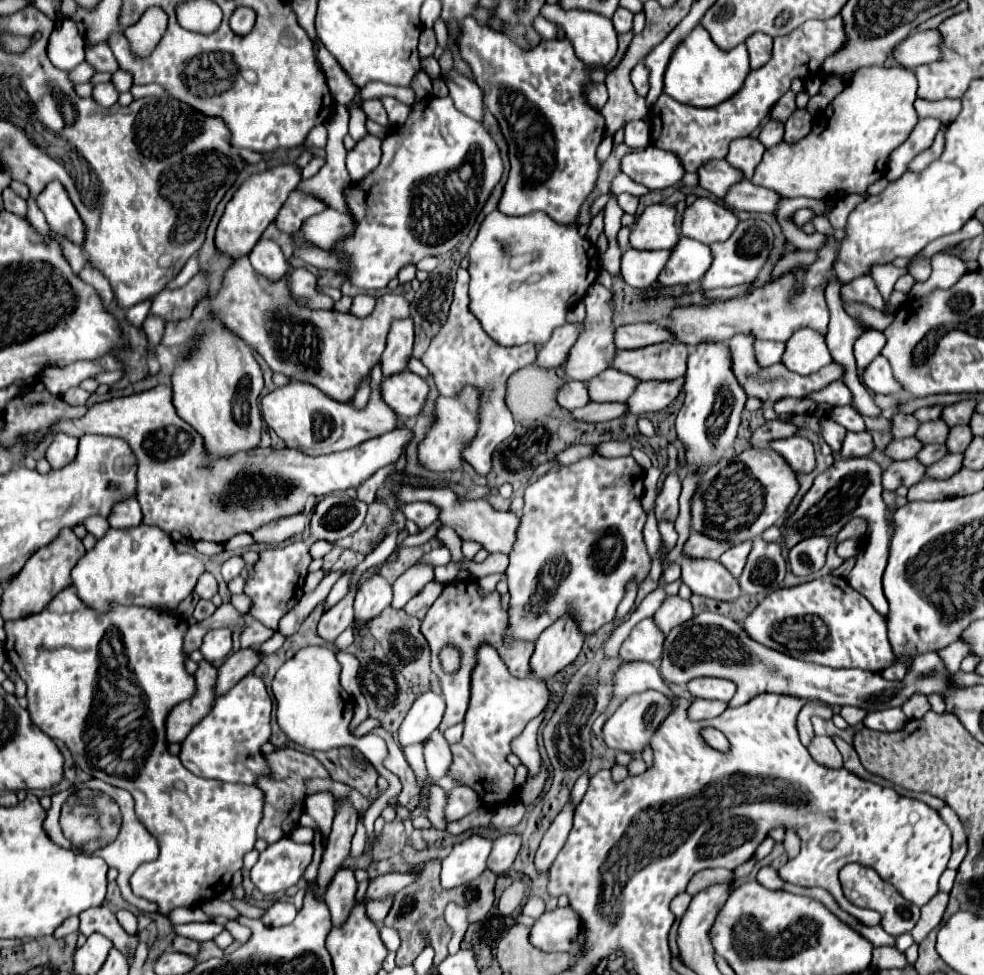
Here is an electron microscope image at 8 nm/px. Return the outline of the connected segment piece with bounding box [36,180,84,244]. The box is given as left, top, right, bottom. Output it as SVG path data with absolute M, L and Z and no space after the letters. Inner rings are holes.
M56 180L48 182L36 200L54 234L60 234L74 244L82 244L84 224L82 224L76 208L70 204L68 192L60 182L56 182Z

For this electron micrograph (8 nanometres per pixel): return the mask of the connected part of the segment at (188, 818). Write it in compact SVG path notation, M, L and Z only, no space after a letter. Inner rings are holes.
M70 586L62 590L40 614L8 620L4 624L4 630L8 634L4 642L4 654L28 686L26 698L32 722L50 738L64 740L72 752L76 766L86 774L128 790L136 800L138 820L160 844L160 856L152 862L142 864L132 874L130 884L134 888L134 894L146 900L154 900L158 904L158 912L168 916L168 912L174 908L192 906L194 902L200 904L226 892L234 872L242 868L242 856L254 848L256 828L262 820L264 810L264 794L258 790L258 786L198 778L182 766L178 756L172 756L168 752L164 720L176 704L190 700L192 692L196 690L196 680L186 670L186 620L152 608L136 606L116 606L108 614L96 614L92 608L86 608L80 602L74 588ZM104 682L108 688L110 682L116 686L114 700L118 700L118 696L136 696L140 704L136 710L130 710L130 716L118 712L122 720L116 720L114 728L104 726L96 732L88 732L94 692L104 690Z

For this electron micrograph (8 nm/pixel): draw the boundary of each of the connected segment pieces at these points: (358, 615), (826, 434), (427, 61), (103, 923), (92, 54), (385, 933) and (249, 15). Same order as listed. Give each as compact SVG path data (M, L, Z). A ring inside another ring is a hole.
M372 576L356 594L354 600L354 622L358 630L368 624L368 620L374 620L380 616L384 608L388 608L392 602L392 586L380 576Z
M822 418L820 420L820 428L822 428L822 438L826 440L826 444L832 448L834 454L838 454L840 448L842 448L842 440L844 440L846 428L842 428L840 424L836 424L830 418Z
M434 56L421 59L421 68L428 74L431 80L441 78L441 68Z
M104 904L80 914L80 932L86 936L90 936L92 932L104 934L126 956L130 956L136 950L136 942L138 942L134 936L128 936L128 940L126 940L126 932L120 926L120 922L116 920L116 914Z
M106 42L94 44L86 48L86 60L98 70L98 72L116 72L120 66L116 64L116 58L112 56L112 50L108 48Z
M380 926L380 936L382 936L382 942L388 950L398 950L400 946L400 936L394 928L388 928L388 926Z
M238 8L230 18L230 28L236 34L248 34L254 28L254 22L256 22L256 12L252 12L252 8Z

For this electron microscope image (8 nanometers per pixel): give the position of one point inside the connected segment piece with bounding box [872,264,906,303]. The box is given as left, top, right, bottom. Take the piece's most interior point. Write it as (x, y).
(884, 276)

